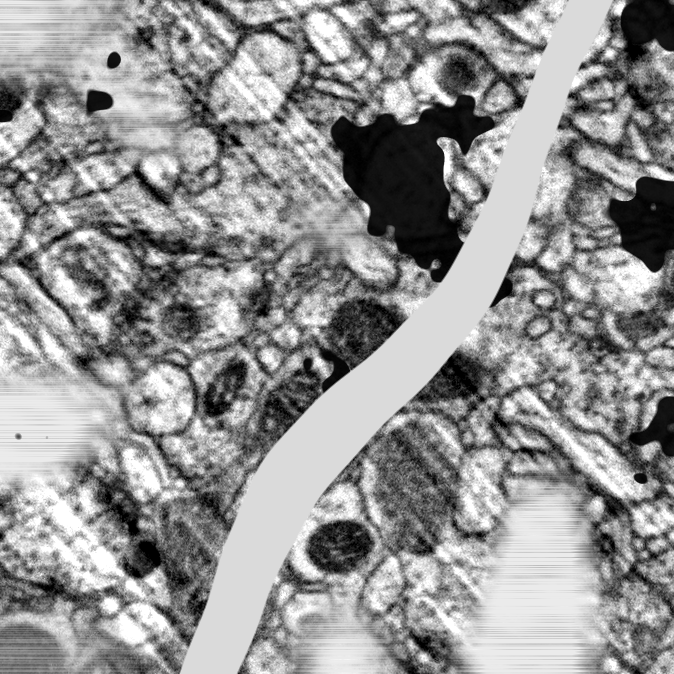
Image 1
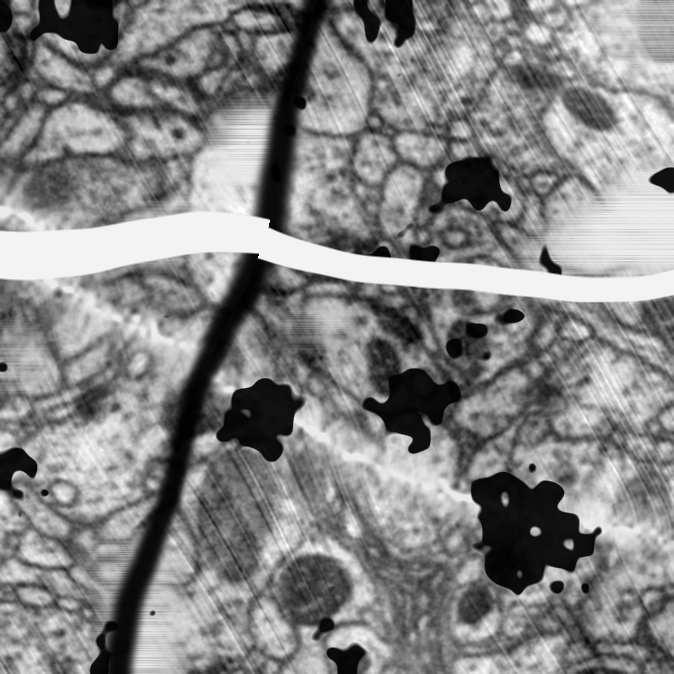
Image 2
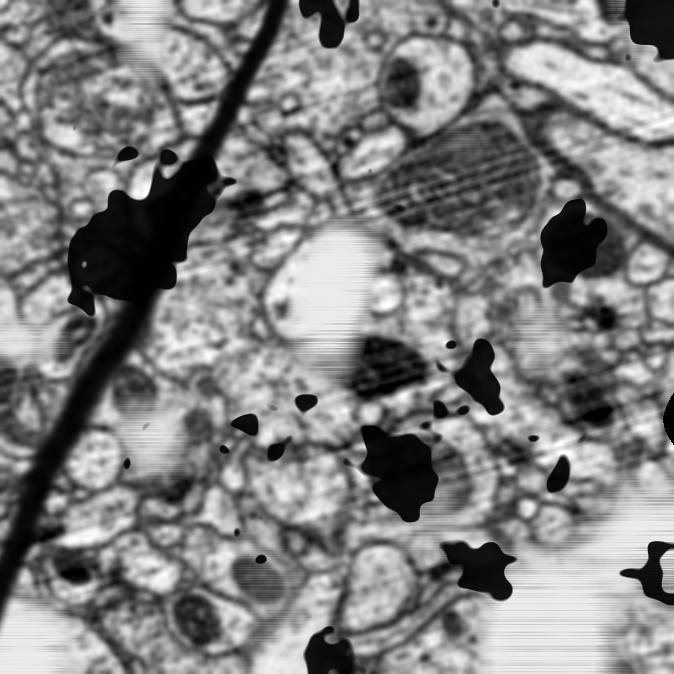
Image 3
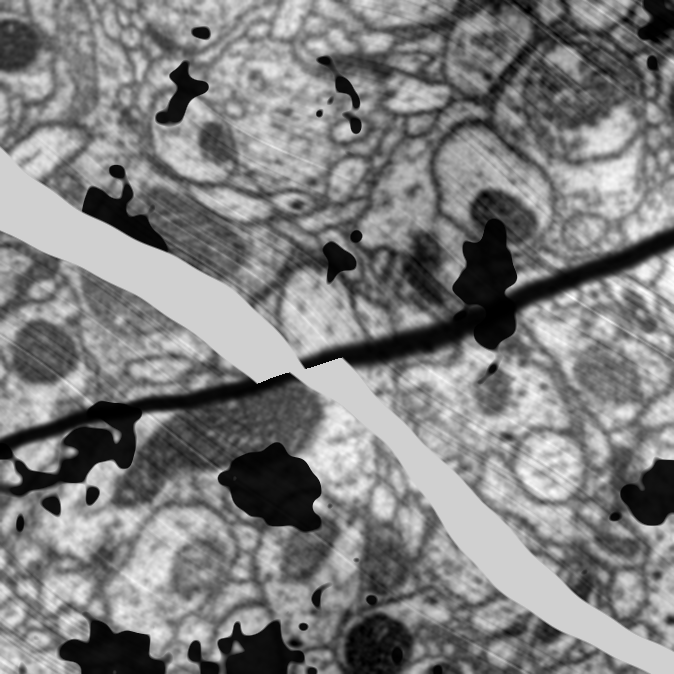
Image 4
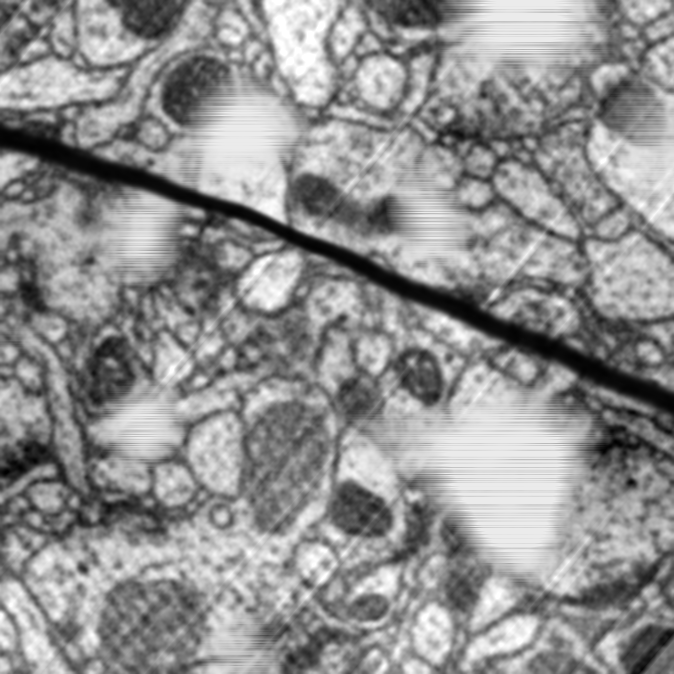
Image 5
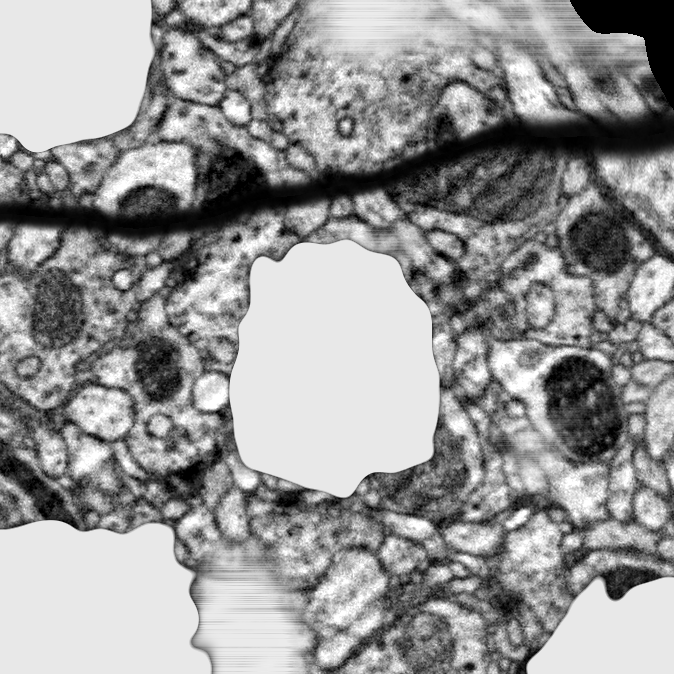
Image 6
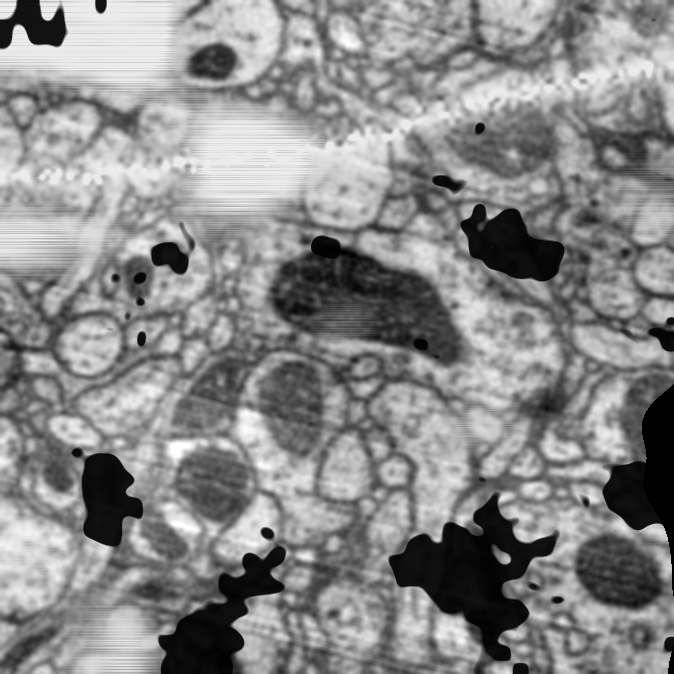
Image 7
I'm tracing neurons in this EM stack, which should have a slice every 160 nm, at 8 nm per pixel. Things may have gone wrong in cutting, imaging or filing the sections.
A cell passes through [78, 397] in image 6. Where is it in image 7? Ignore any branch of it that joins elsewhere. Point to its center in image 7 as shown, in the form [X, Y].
[88, 346]

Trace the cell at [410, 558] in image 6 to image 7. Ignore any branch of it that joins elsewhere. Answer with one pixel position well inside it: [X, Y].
[395, 472]

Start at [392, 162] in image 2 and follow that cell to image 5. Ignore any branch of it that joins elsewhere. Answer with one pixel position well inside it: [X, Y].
[439, 166]

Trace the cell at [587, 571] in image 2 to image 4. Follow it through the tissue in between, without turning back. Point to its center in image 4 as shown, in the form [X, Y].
[627, 594]

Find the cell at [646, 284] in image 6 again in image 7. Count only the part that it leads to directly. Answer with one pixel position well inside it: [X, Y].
[657, 215]

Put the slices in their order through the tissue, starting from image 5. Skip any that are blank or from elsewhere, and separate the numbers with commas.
5, 1, 2, 7, 4, 3, 6

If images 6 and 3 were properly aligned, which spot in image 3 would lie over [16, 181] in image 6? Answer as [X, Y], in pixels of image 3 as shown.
[24, 198]

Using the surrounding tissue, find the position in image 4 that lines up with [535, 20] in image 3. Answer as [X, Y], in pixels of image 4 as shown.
[100, 76]

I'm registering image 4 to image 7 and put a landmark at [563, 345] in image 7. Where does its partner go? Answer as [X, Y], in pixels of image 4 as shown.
[41, 457]

